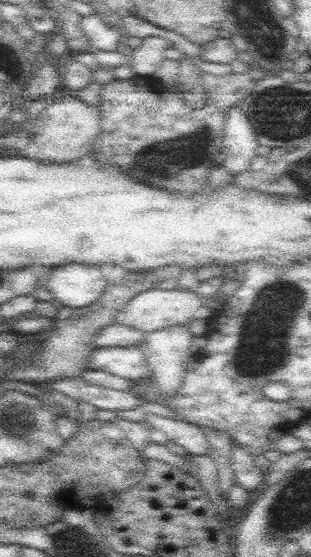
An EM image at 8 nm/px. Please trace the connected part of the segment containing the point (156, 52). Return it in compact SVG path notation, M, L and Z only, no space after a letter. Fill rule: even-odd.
M149 36L142 40L131 55L132 69L136 75L152 76L166 58L166 49L171 45L171 40L161 36Z

